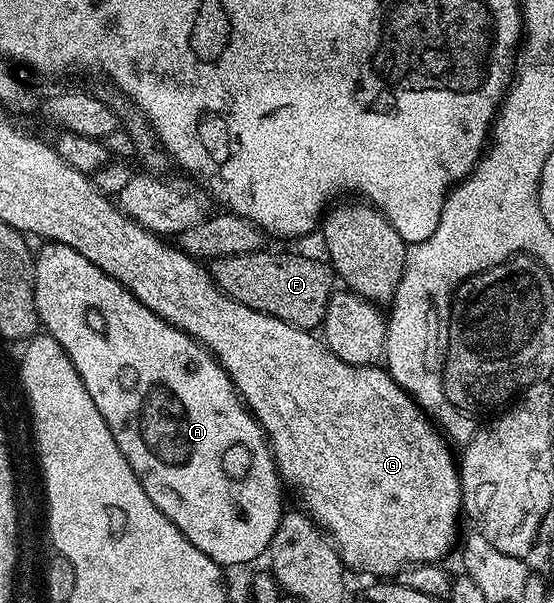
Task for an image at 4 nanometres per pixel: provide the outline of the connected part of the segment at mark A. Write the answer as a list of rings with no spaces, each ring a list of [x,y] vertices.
[[[47,243],[44,246],[40,253],[38,250],[34,258],[35,310],[39,312],[40,326],[49,336],[57,339],[57,343],[61,343],[61,347],[69,355],[77,375],[81,375],[81,383],[85,383],[85,391],[89,391],[89,399],[97,403],[101,419],[105,419],[117,447],[121,447],[121,455],[125,455],[129,467],[133,467],[133,475],[137,475],[145,495],[153,499],[156,507],[175,524],[181,535],[185,535],[185,539],[189,539],[189,543],[193,543],[193,547],[197,547],[197,551],[205,551],[205,555],[209,555],[209,559],[213,559],[219,566],[247,565],[250,561],[257,560],[262,553],[264,556],[270,550],[271,540],[285,512],[283,506],[285,486],[280,478],[279,468],[275,465],[271,446],[267,444],[267,434],[263,432],[259,420],[252,415],[243,398],[239,396],[239,390],[231,382],[231,376],[223,370],[214,353],[210,353],[205,346],[200,345],[185,331],[161,319],[161,315],[149,311],[149,307],[145,307],[145,303],[137,299],[137,295],[130,293],[117,279],[105,275],[101,267],[89,263],[85,255],[73,251],[73,247],[69,245]]]

